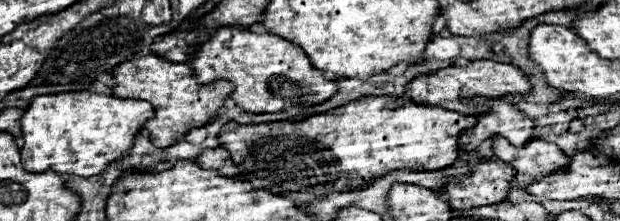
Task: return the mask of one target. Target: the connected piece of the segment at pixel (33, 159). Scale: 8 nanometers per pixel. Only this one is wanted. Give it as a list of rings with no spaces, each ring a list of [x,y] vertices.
[[[91,90],[85,92],[65,92],[55,96],[35,96],[31,100],[31,106],[25,110],[21,118],[23,128],[23,148],[21,148],[21,162],[29,172],[59,172],[59,174],[75,174],[75,176],[97,176],[103,174],[103,170],[129,154],[133,148],[133,140],[143,128],[147,120],[155,116],[153,106],[143,100],[123,100],[117,96],[97,94]]]

